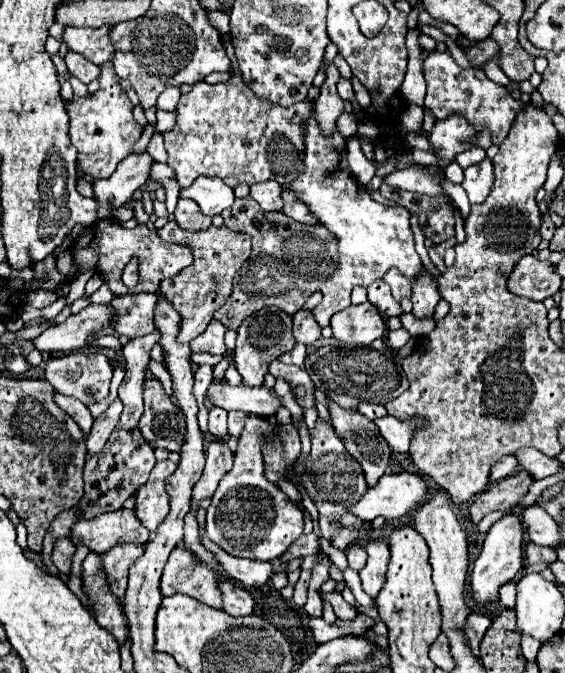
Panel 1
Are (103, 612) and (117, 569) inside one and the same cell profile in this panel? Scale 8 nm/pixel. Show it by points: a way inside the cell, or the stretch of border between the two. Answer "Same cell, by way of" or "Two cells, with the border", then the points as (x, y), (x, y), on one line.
Two cells, with the border (103, 554), (103, 567), (106, 569), (107, 575), (109, 576), (112, 592), (118, 598), (120, 598), (121, 601), (123, 601)

